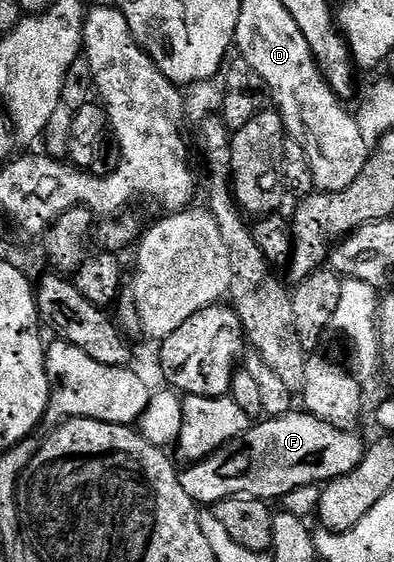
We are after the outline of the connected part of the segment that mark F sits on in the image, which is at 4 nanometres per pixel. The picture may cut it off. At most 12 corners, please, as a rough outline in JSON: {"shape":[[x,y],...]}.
{"shape":[[306,410],[179,472],[200,506],[349,475],[362,438]]}

